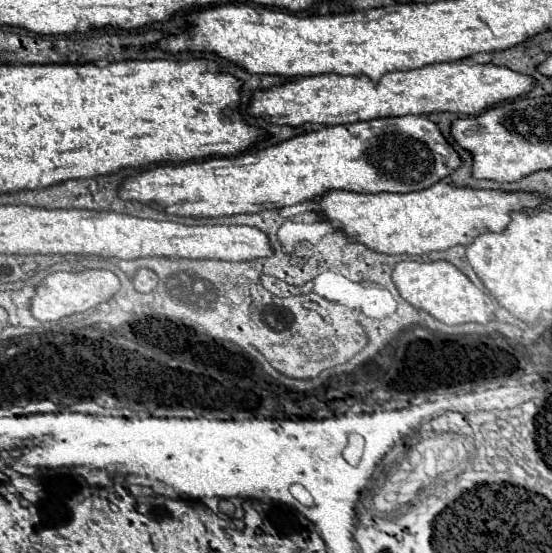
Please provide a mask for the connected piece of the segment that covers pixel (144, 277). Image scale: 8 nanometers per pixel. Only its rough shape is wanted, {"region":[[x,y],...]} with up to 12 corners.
{"region":[[139,269],[133,277],[135,289],[153,291],[159,283],[155,271]]}

